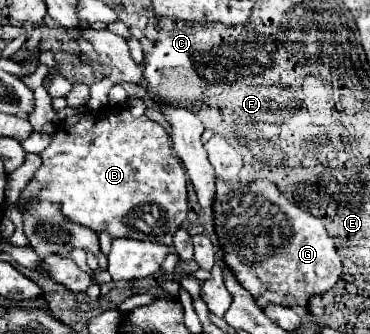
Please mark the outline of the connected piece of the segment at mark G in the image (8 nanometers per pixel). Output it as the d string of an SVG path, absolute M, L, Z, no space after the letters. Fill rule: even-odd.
M216 179L214 223L226 251L226 265L236 273L240 285L252 293L258 307L268 303L308 305L312 295L326 293L342 273L342 261L322 221L290 203L268 179L248 185ZM246 233L250 233L250 239L236 239Z

